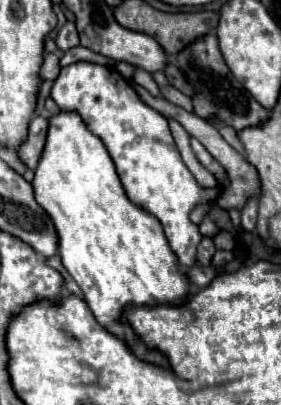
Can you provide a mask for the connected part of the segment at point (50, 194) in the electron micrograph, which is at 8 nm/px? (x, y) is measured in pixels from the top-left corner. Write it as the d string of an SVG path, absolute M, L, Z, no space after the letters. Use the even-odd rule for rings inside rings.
M60 110L58 114L52 114L48 118L46 146L34 170L32 188L34 188L36 202L46 210L46 214L52 218L52 224L56 226L58 254L62 258L62 264L80 286L84 300L90 306L96 320L104 328L108 328L112 334L124 338L132 346L138 358L154 362L154 364L166 364L166 358L160 352L146 350L144 344L134 336L130 326L118 324L118 318L124 306L128 304L180 304L184 302L190 292L188 280L178 270L176 256L172 254L168 246L168 240L162 232L160 222L152 214L144 212L142 208L134 206L128 200L104 142L86 128L84 120L74 110Z

